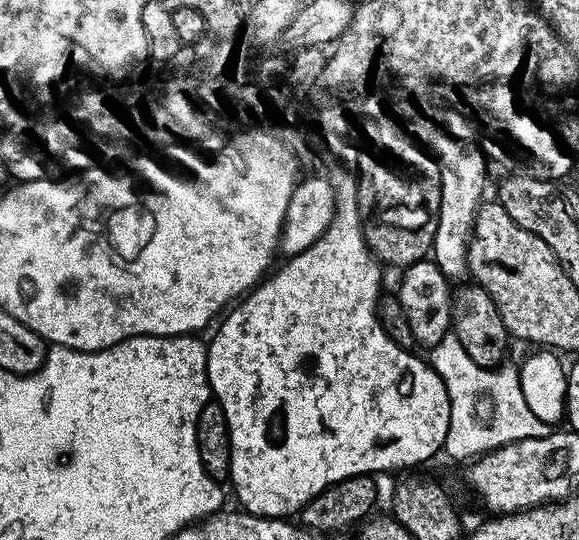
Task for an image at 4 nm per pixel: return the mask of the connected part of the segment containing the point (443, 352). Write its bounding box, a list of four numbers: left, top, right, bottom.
[431,333,550,461]

